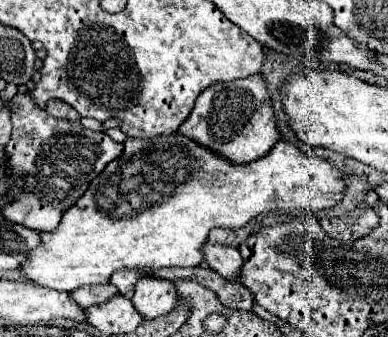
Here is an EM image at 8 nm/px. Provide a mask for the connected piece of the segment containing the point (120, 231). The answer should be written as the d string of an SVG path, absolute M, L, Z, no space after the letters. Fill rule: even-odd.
M181 133L151 139L127 137L123 147L123 153L91 181L85 195L65 211L59 229L41 233L43 245L33 249L29 259L21 265L21 273L27 279L41 287L69 293L81 285L109 283L113 271L123 267L197 267L203 261L201 247L213 227L241 229L257 215L279 209L331 209L343 199L347 189L347 175L335 163L309 155L285 139L267 155L243 165L227 161Z

